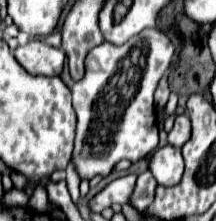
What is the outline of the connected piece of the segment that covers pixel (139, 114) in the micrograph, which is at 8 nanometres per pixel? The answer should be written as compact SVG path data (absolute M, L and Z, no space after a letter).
M144 29L124 45L104 41L88 53L86 73L72 87L78 117L72 165L82 181L96 175L106 177L120 159L134 163L158 147L154 91L172 57L174 43L158 29Z

